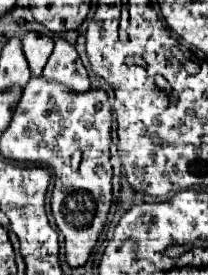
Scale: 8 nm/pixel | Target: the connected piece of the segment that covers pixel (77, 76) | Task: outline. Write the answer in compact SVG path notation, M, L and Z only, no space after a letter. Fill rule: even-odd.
M64 38L56 40L54 52L48 58L48 64L42 72L44 78L52 78L56 82L62 82L64 86L70 86L74 90L90 90L88 72L76 52L76 48L66 42Z

